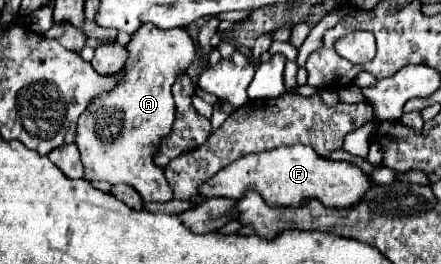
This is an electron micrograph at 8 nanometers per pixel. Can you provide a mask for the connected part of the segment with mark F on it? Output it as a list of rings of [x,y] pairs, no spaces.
[[[294,145],[294,147],[280,147],[274,151],[262,151],[262,155],[246,155],[228,167],[224,167],[210,183],[200,187],[204,197],[228,197],[240,199],[248,189],[260,191],[270,205],[282,207],[298,207],[304,199],[318,199],[324,207],[338,207],[348,209],[358,205],[364,199],[364,193],[374,189],[370,175],[362,171],[358,165],[348,161],[332,161],[318,157],[312,147]]]

